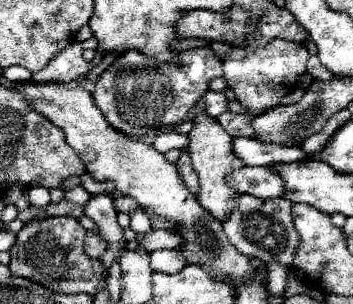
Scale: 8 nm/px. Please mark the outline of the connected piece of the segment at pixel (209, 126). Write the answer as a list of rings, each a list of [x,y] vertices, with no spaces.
[[[197,115],[193,129],[189,133],[189,149],[191,149],[191,161],[193,161],[193,169],[199,175],[199,185],[201,185],[201,193],[199,193],[199,203],[203,205],[205,211],[209,211],[219,223],[227,221],[227,217],[237,209],[237,197],[239,193],[225,181],[225,177],[231,171],[237,171],[243,165],[243,161],[237,161],[231,153],[231,141],[233,137],[211,117],[207,115]]]

